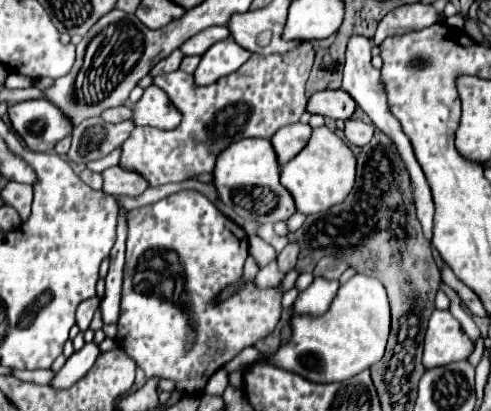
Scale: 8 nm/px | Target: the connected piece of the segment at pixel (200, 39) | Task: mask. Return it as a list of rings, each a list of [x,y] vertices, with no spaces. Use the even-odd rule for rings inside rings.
[[[211,26],[211,28],[207,28],[205,32],[199,32],[199,34],[195,34],[193,38],[189,38],[189,40],[185,40],[185,44],[181,44],[181,52],[183,54],[203,54],[205,50],[209,50],[209,46],[213,46],[215,42],[219,42],[219,40],[223,40],[223,38],[227,38],[229,36],[229,28],[227,26]]]

